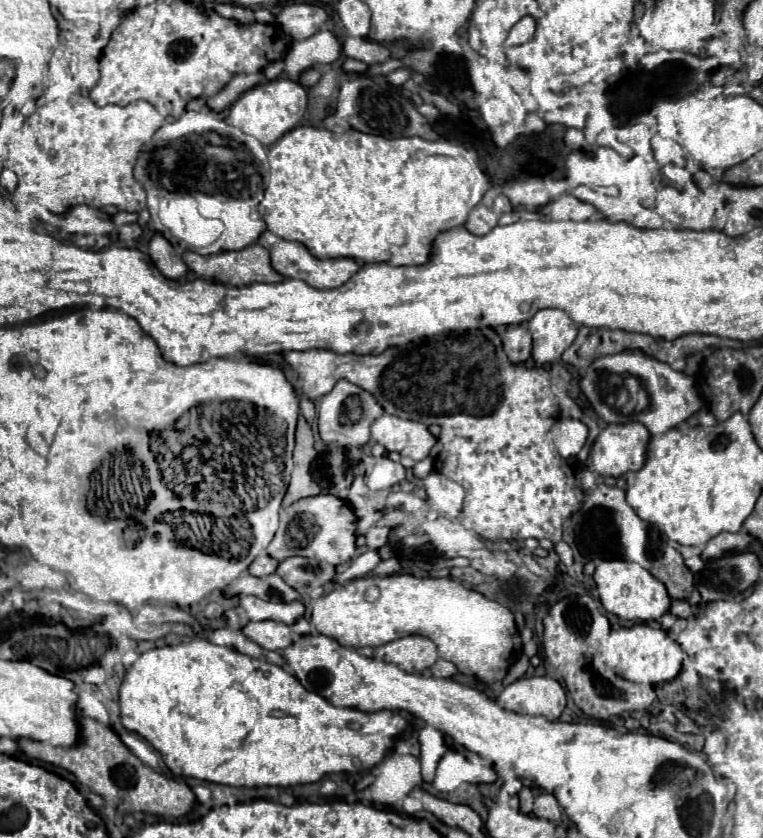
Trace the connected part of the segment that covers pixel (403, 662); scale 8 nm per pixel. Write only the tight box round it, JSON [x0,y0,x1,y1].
[373,635,437,673]

